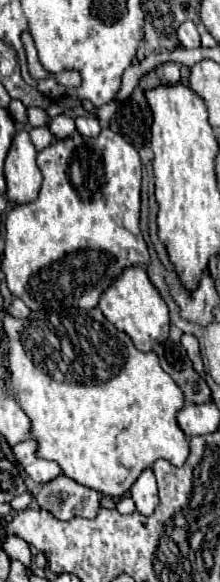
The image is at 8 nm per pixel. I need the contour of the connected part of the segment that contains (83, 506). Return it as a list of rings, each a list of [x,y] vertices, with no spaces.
[[[66,475],[44,483],[42,491],[36,495],[36,501],[42,509],[50,511],[62,521],[72,517],[94,519],[100,509],[100,493],[76,483]]]

